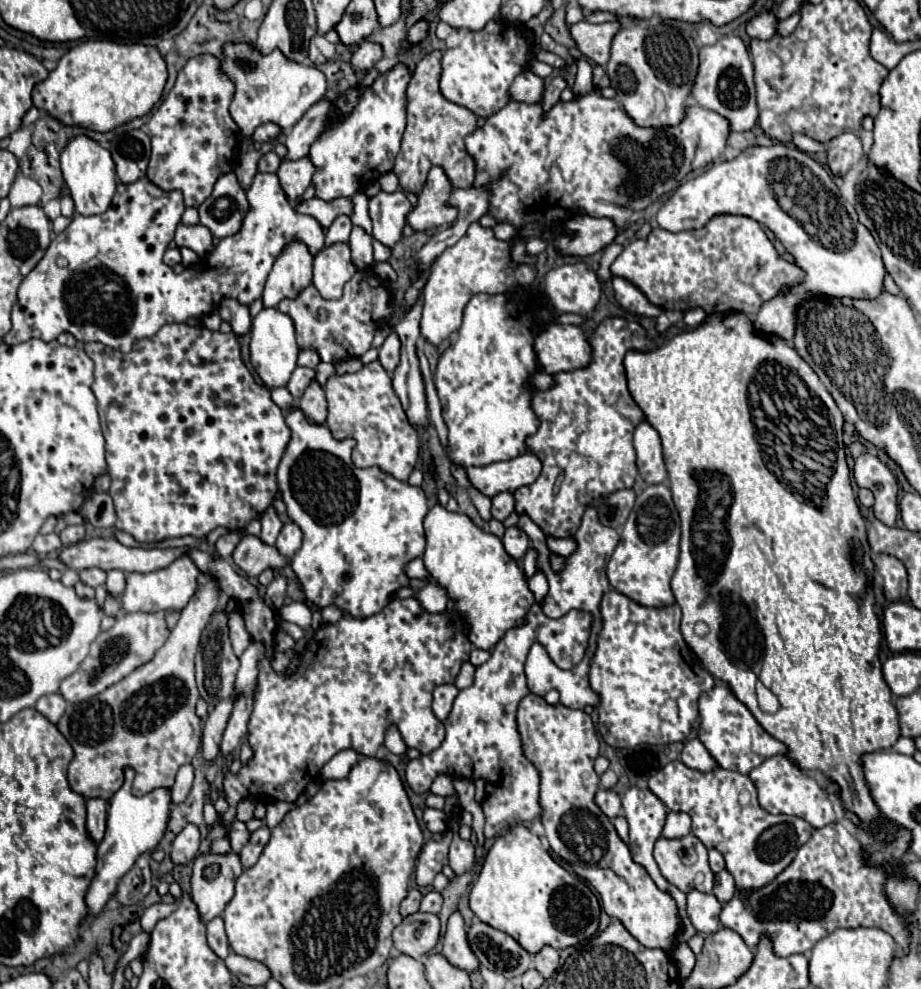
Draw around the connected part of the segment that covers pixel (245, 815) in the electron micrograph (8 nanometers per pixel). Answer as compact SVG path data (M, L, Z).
M241 800L241 804L237 804L237 818L241 822L249 822L253 818L255 812L255 800Z

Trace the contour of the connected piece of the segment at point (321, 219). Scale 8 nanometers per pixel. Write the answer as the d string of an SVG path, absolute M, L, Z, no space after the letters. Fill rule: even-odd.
M311 198L297 206L297 212L313 216L323 228L331 226L331 222L341 214L351 214L351 200L349 198L337 198L333 202L325 202L319 198Z

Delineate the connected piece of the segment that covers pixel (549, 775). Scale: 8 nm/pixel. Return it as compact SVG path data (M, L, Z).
M527 694L517 710L517 728L523 742L523 754L537 768L541 778L541 796L539 796L539 804L543 808L541 820L551 850L557 856L561 856L565 862L569 862L577 876L589 880L589 884L601 894L603 910L609 916L621 920L621 924L629 930L633 938L637 938L647 948L661 948L665 952L673 950L677 946L677 936L681 932L681 918L675 900L667 892L661 892L655 886L655 882L651 880L651 876L645 872L643 866L631 860L627 844L617 836L613 822L601 812L601 808L597 808L593 800L599 788L599 776L593 768L593 762L599 756L599 738L591 722L591 716L585 714L583 710L565 708L563 704L551 706L545 702L545 698L537 694Z

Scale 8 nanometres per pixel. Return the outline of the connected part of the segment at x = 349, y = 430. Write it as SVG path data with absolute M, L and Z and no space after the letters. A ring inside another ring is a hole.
M379 360L365 364L355 374L333 374L327 384L329 414L327 422L335 438L355 438L357 446L353 450L353 464L359 468L379 466L397 480L407 480L419 460L419 430L409 424L409 418L391 388L391 376L381 366Z

